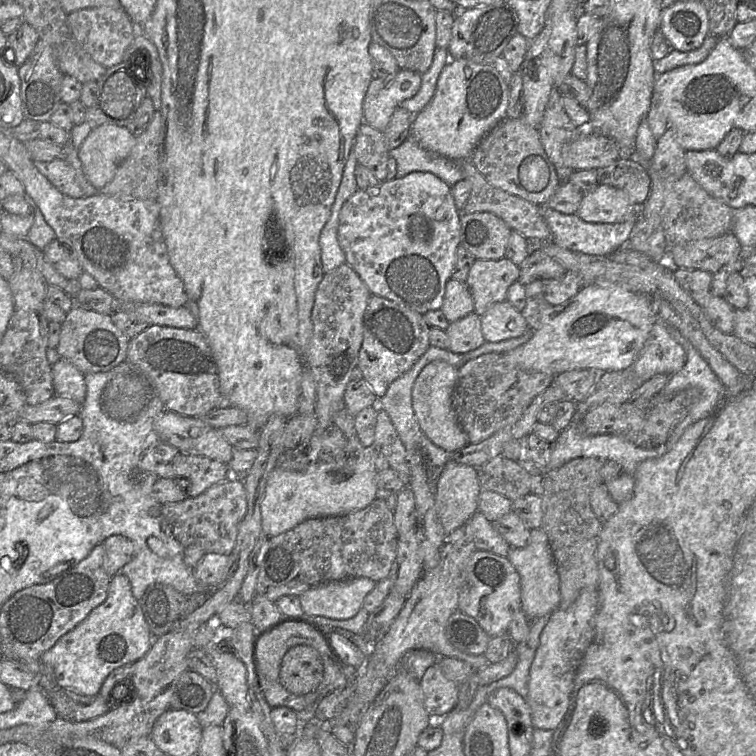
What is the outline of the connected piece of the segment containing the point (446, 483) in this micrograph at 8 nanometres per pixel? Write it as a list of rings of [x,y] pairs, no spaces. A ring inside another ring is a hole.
[[[449,460],[436,481],[435,508],[445,533],[450,534],[463,526],[478,511],[478,499],[481,487],[477,469]]]

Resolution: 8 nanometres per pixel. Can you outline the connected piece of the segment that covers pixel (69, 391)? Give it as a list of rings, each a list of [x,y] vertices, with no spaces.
[[[60,358],[52,365],[55,395],[69,397],[79,404],[86,398],[85,375],[68,360]]]

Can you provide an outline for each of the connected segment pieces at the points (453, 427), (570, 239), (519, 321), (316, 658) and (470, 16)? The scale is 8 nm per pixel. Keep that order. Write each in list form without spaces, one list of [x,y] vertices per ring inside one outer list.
[[[433,361],[422,369],[412,389],[412,406],[421,430],[433,444],[448,453],[458,451],[469,444],[452,404],[452,393],[457,379],[457,368],[443,361]]]
[[[541,206],[542,215],[551,232],[551,241],[558,246],[588,255],[610,255],[628,244],[635,220],[621,223],[590,223],[577,214],[563,214],[547,206]]]
[[[496,302],[480,316],[485,341],[500,342],[517,338],[529,328],[521,313],[508,302]]]
[[[297,645],[284,655],[280,667],[281,685],[295,695],[315,691],[324,675],[324,666],[319,653],[307,645]]]
[[[508,1],[458,11],[447,47],[449,57],[492,66],[492,62],[502,55],[508,42],[518,33],[518,22],[517,13]]]

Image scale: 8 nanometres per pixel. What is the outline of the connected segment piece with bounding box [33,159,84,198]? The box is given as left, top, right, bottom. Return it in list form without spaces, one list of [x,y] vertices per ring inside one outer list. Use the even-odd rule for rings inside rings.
[[[55,159],[50,162],[34,161],[33,163],[35,168],[62,194],[72,198],[84,197],[74,169],[64,159]]]

